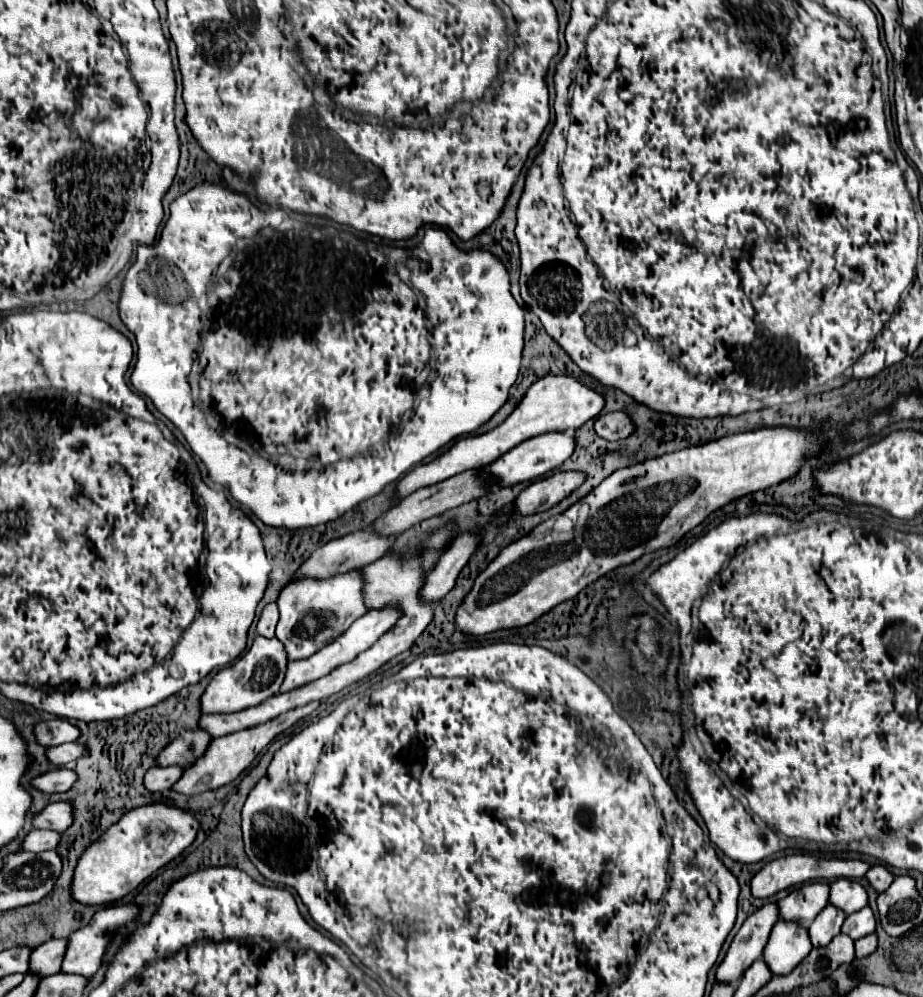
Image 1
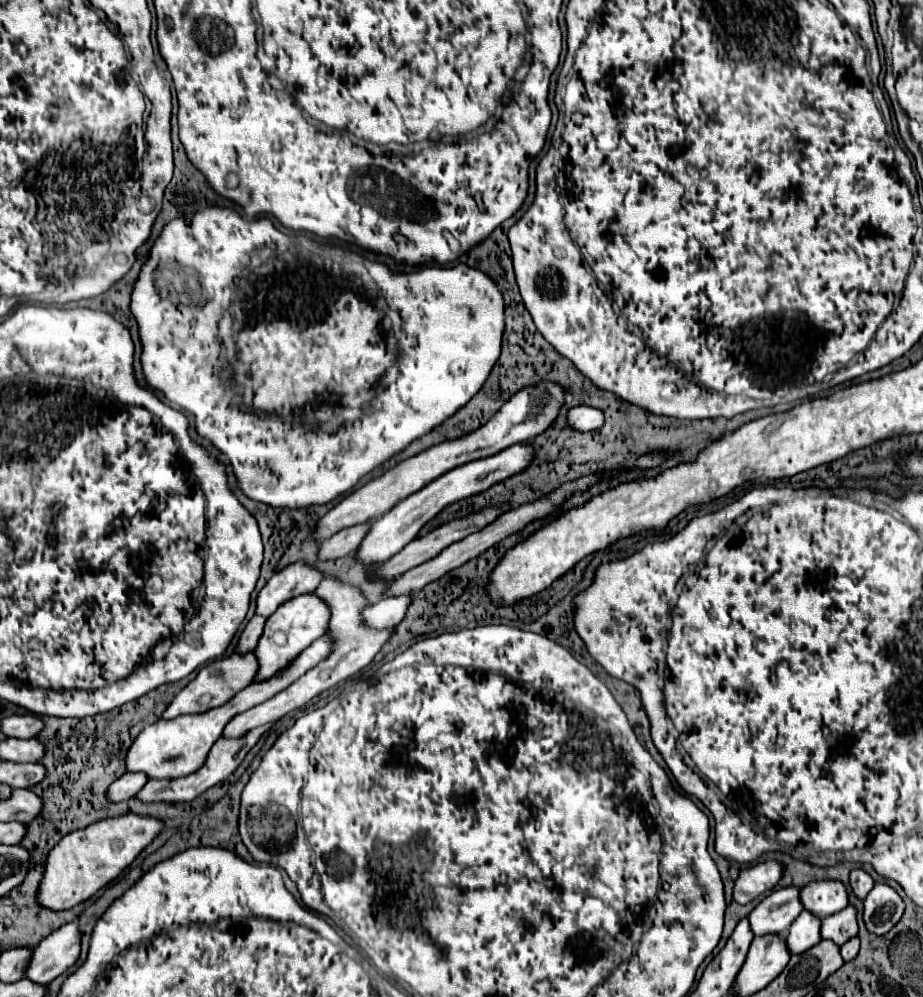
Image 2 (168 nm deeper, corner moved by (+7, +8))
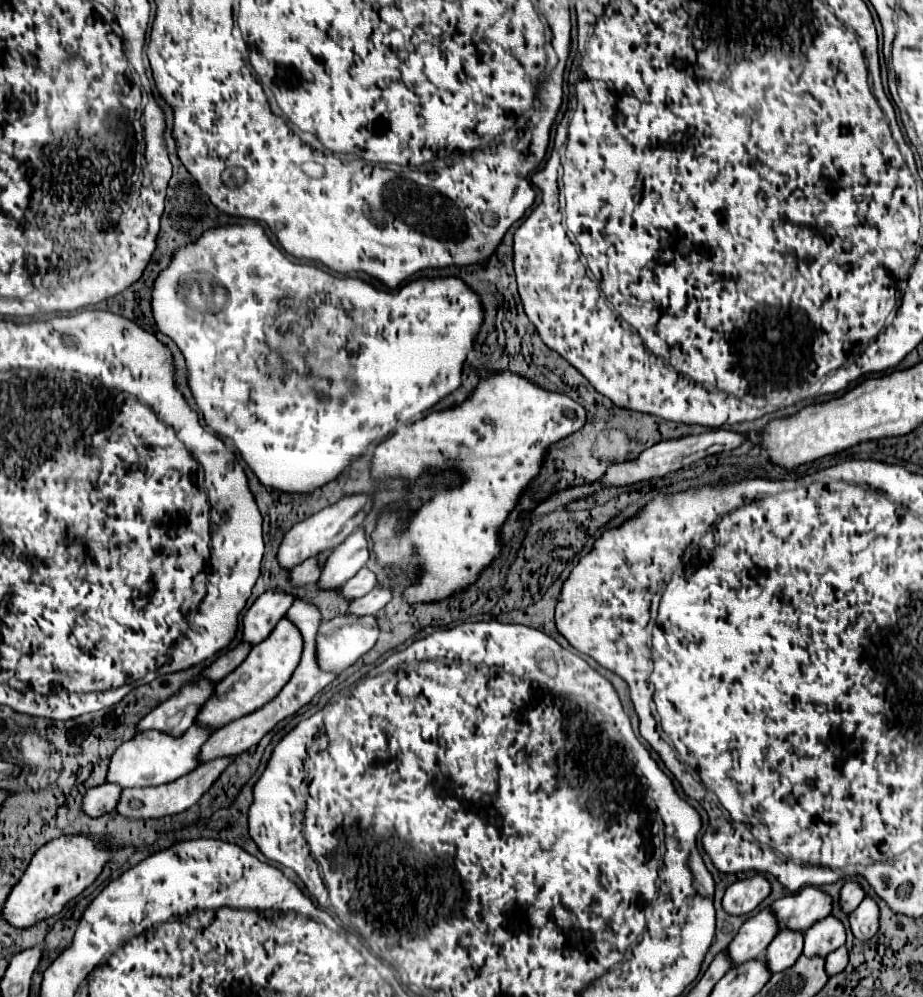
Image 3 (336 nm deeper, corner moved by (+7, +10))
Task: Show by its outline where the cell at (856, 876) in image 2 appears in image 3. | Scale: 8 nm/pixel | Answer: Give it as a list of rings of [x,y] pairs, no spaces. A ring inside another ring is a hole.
[[[845,883],[839,891],[839,907],[843,913],[853,913],[853,909],[863,901],[865,893],[857,883]]]

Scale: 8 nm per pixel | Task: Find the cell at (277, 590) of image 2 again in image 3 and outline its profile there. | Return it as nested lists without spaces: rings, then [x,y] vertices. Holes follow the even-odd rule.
[[[265,591],[243,617],[243,641],[251,645],[261,643],[275,629],[293,601],[295,599],[283,591]]]

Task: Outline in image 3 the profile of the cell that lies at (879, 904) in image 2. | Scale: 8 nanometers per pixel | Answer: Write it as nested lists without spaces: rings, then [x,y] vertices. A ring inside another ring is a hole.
[[[865,897],[861,905],[849,915],[849,925],[859,941],[867,941],[877,933],[879,927],[879,907],[871,897]]]

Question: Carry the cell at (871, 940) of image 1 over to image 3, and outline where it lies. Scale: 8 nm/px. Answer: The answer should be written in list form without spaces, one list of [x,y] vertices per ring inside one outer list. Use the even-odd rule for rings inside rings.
[[[839,947],[837,951],[833,951],[827,959],[825,959],[825,969],[829,973],[829,977],[837,975],[841,969],[847,967],[847,961],[849,961],[849,955],[847,955],[847,947]]]

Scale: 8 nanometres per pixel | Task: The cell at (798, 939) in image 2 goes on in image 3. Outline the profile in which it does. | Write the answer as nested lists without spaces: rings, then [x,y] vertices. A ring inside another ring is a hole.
[[[797,931],[777,933],[765,953],[765,963],[769,973],[779,973],[793,967],[801,955],[801,947],[803,947],[803,933]]]

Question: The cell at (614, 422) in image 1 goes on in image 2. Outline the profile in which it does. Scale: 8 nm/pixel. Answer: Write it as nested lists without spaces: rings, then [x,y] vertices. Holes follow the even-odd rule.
[[[589,405],[573,407],[569,411],[567,419],[569,419],[569,425],[575,427],[577,431],[593,431],[593,429],[603,427],[603,423],[605,423],[603,411],[597,407],[589,407]]]

